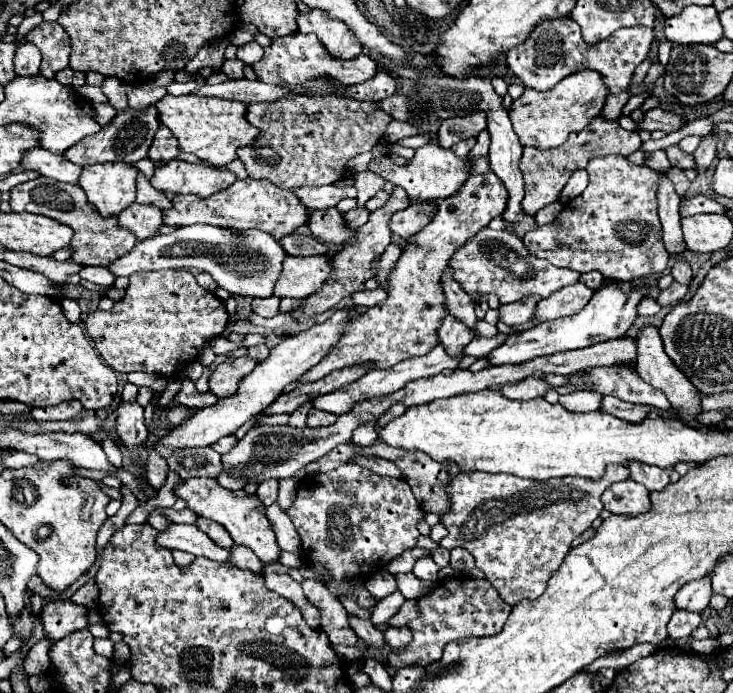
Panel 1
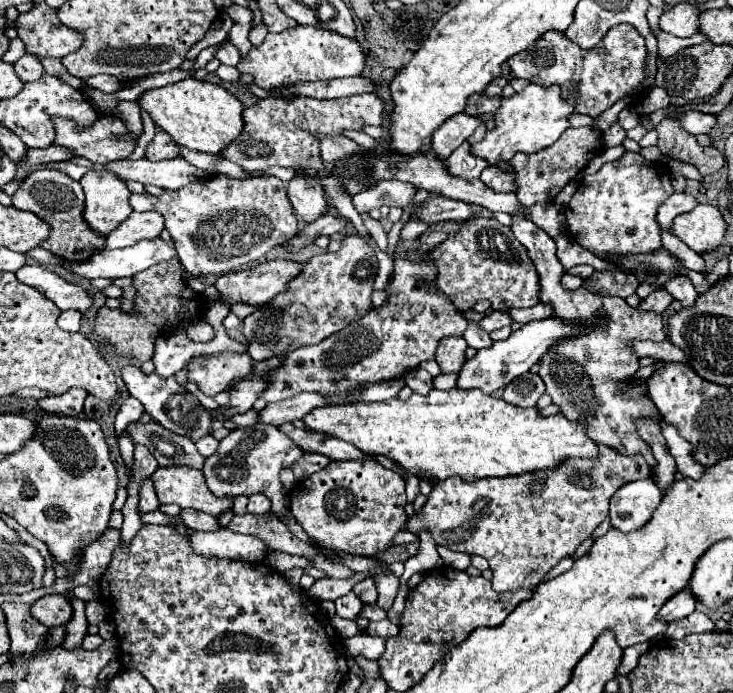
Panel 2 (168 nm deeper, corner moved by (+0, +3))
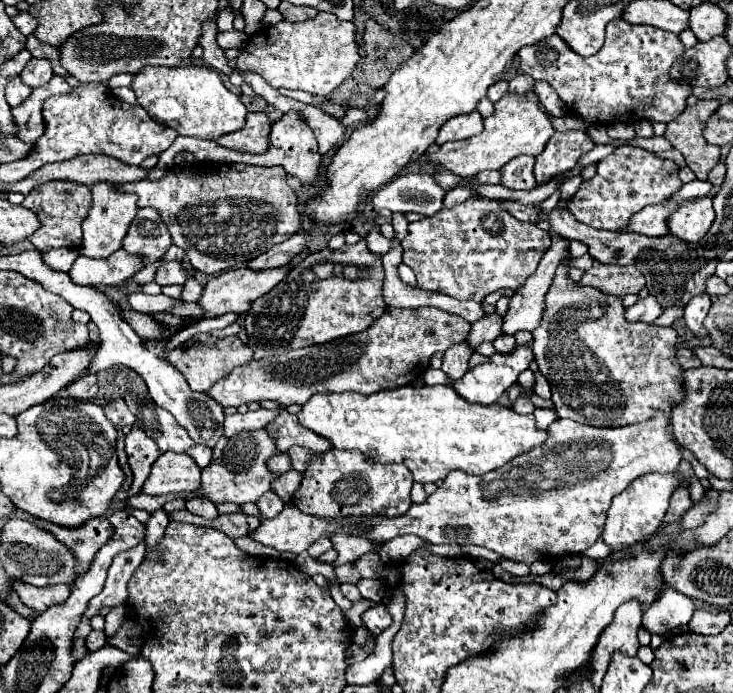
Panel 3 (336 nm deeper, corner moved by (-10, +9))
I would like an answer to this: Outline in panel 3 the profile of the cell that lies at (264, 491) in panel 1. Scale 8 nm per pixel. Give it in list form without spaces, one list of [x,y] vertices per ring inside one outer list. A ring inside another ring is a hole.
[[[275,491],[263,493],[263,497],[259,497],[257,505],[259,505],[259,509],[261,509],[261,519],[275,517],[275,515],[279,515],[279,511],[283,509],[283,501],[281,501],[281,497],[279,497]]]

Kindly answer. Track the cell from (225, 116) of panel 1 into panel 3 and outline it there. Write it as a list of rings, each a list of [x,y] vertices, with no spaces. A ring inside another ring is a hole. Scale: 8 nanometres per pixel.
[[[201,65],[145,67],[135,75],[131,89],[151,119],[167,123],[179,135],[215,141],[245,125],[247,107],[223,85],[215,71]]]

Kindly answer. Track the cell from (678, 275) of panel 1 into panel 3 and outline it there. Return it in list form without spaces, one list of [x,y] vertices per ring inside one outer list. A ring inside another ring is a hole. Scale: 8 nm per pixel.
[[[703,293],[701,297],[691,297],[691,301],[685,305],[685,315],[683,315],[685,323],[697,337],[707,335],[707,331],[703,327],[703,319],[705,319],[709,307],[711,307],[711,301],[709,301],[707,293]]]

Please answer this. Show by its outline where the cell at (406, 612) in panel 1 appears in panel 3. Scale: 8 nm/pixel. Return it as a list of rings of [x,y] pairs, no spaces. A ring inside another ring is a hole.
[[[361,599],[359,603],[355,603],[347,613],[345,613],[345,619],[349,619],[349,623],[353,625],[353,627],[361,627],[363,625],[363,613],[367,611],[367,609],[371,609],[371,605],[377,605],[375,601],[367,601],[367,599]]]

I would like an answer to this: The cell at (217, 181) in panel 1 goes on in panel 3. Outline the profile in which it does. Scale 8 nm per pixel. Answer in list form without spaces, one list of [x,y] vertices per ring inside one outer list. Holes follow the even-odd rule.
[[[83,155],[83,157],[75,157],[71,161],[59,161],[59,163],[51,163],[51,165],[43,165],[39,167],[33,175],[25,177],[23,181],[15,183],[15,185],[9,185],[7,189],[3,191],[21,191],[21,193],[29,193],[35,185],[39,183],[47,183],[47,181],[53,181],[53,179],[65,179],[65,181],[75,181],[75,183],[83,183],[87,187],[91,187],[93,183],[97,181],[109,181],[109,183],[129,183],[129,181],[141,181],[141,179],[147,179],[151,169],[145,169],[141,165],[123,165],[119,161],[115,161],[113,157],[99,157],[99,155]]]

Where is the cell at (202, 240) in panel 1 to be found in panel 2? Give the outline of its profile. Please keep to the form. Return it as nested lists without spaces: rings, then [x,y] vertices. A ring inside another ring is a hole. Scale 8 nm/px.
[[[157,237],[123,249],[113,249],[113,251],[103,249],[95,253],[91,259],[81,263],[65,261],[63,267],[81,279],[99,279],[99,277],[119,279],[119,277],[131,277],[135,273],[141,273],[151,265],[173,259],[175,255],[177,251],[173,251],[173,241],[165,243]]]

